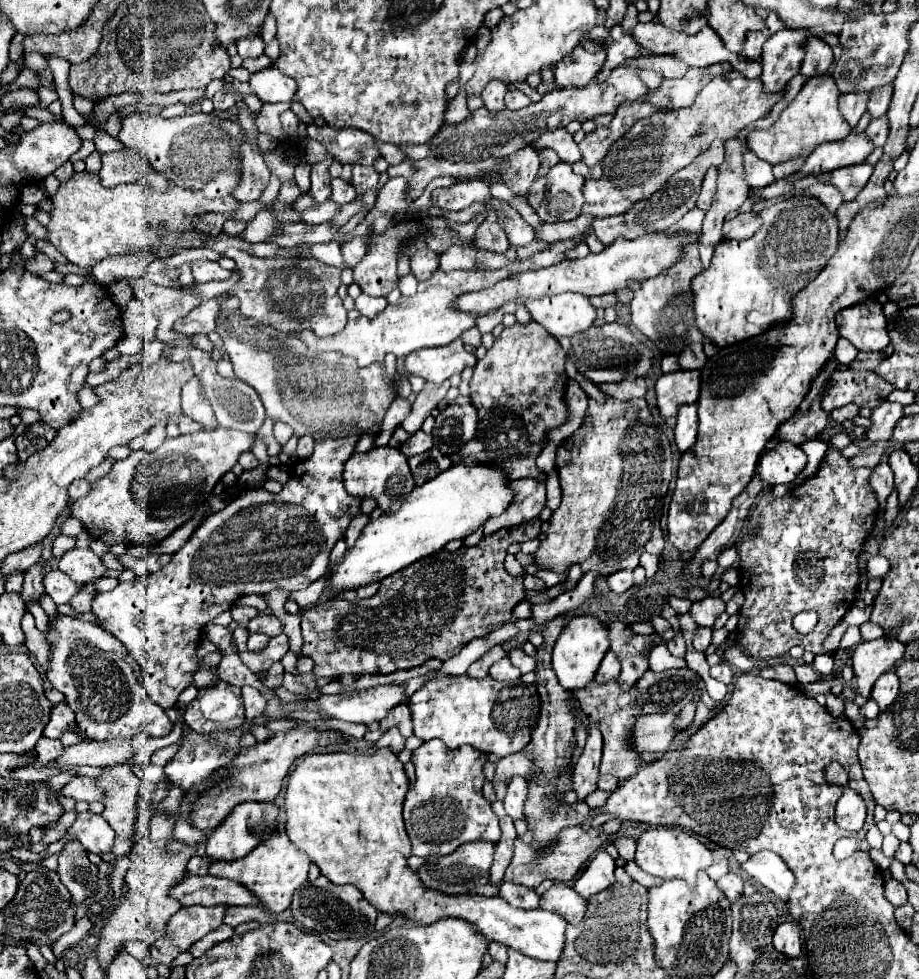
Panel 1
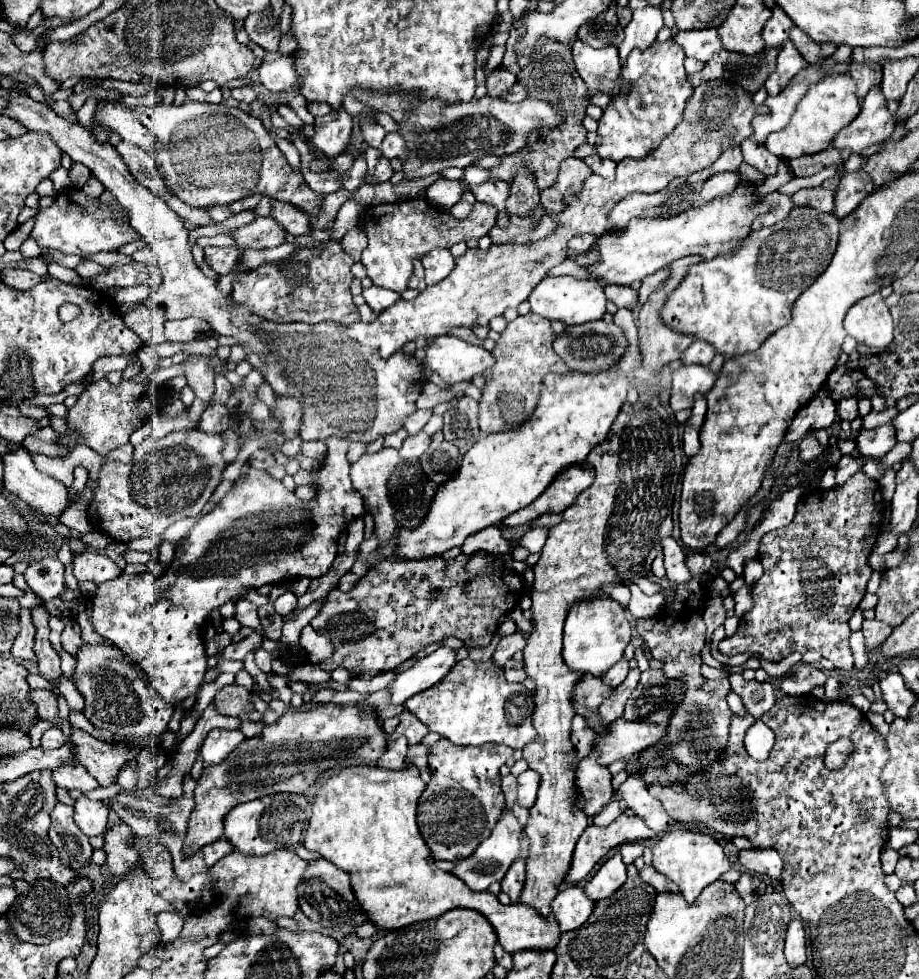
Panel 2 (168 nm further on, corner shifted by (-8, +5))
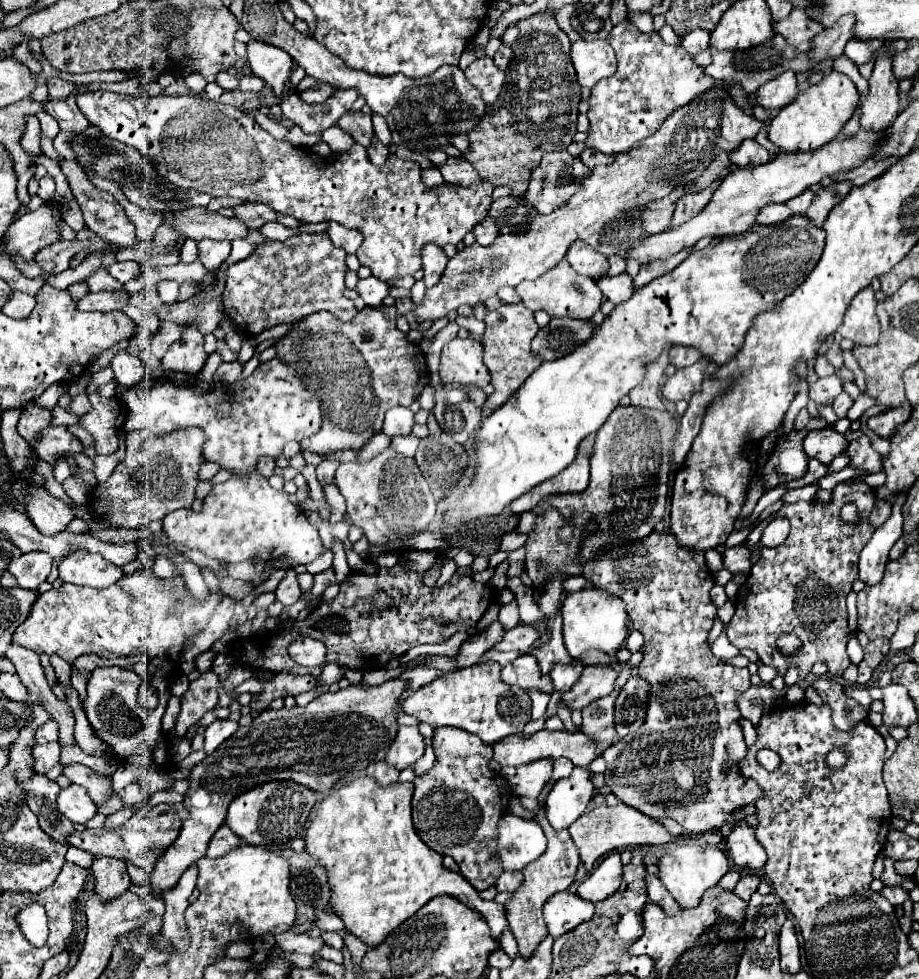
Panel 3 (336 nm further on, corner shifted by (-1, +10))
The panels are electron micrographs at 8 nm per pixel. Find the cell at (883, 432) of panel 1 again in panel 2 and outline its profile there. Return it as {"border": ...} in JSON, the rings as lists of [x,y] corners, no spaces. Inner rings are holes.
{"border":[[[891,423],[879,427],[879,429],[873,429],[873,431],[861,431],[855,441],[857,441],[859,451],[871,459],[883,459],[897,443],[895,429]]]}

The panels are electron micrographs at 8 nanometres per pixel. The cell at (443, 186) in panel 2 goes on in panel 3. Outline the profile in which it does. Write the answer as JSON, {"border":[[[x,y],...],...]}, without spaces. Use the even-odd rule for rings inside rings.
{"border":[[[436,168],[422,170],[422,182],[424,182],[428,188],[436,188],[436,186],[440,186],[440,184],[442,184],[440,170],[436,170]]]}

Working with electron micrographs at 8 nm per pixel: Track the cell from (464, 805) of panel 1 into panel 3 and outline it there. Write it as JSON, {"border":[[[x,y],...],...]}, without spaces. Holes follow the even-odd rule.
{"border":[[[436,730],[432,748],[436,754],[434,768],[414,780],[414,828],[426,846],[438,854],[452,856],[460,866],[460,874],[476,890],[484,890],[502,874],[490,848],[496,838],[498,820],[508,810],[508,782],[488,768],[492,746],[484,746],[480,738],[466,730]]]}

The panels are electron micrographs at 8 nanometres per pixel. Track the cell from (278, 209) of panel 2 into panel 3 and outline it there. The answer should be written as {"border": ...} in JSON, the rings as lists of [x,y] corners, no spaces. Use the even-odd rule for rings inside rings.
{"border":[[[244,202],[234,210],[236,210],[236,218],[244,220],[248,228],[262,228],[264,224],[276,222],[278,218],[278,214],[268,204],[260,204],[260,202]]]}

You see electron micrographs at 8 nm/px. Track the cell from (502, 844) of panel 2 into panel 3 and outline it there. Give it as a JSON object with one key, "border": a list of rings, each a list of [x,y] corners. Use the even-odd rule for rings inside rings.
{"border":[[[516,816],[500,818],[496,854],[504,870],[522,870],[544,852],[544,846],[546,836],[536,822]]]}

